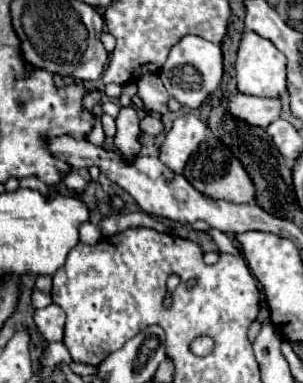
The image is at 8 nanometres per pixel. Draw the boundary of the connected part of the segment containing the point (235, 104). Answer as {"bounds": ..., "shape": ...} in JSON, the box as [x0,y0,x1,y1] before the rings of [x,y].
{"bounds":[226,94,282,128],"shape":[[[232,94],[226,100],[226,112],[240,122],[248,122],[250,126],[266,128],[272,120],[280,116],[282,102],[278,100],[266,100],[258,96],[246,96],[246,94]]]}

